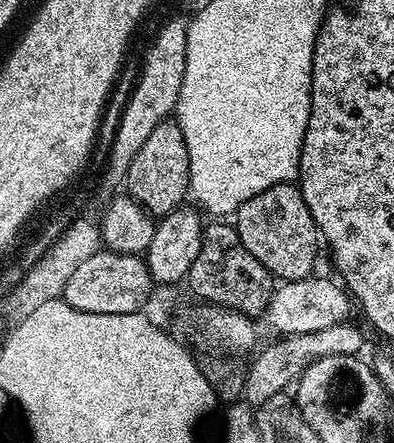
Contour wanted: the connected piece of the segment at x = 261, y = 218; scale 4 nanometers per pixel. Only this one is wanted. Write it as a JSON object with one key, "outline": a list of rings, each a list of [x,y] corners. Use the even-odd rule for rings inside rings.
{"outline":[[[296,184],[267,187],[267,191],[259,191],[259,195],[247,199],[236,211],[235,228],[244,249],[251,251],[274,278],[286,282],[314,276],[319,234]]]}

